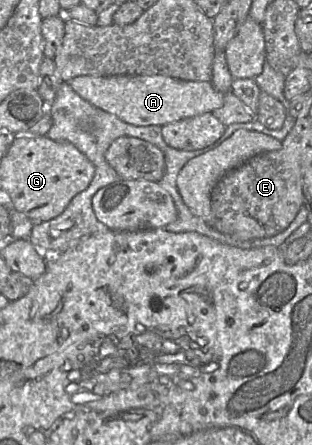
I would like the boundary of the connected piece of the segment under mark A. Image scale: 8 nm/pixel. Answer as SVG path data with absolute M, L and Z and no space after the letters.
M116 75L116 76L77 76L68 85L84 100L111 113L120 120L136 126L163 126L202 113L220 108L224 93L217 91L209 81L184 81L165 75Z

